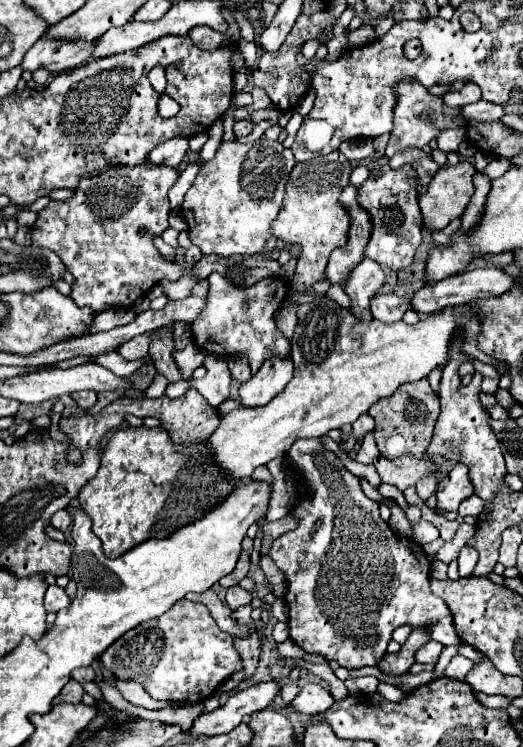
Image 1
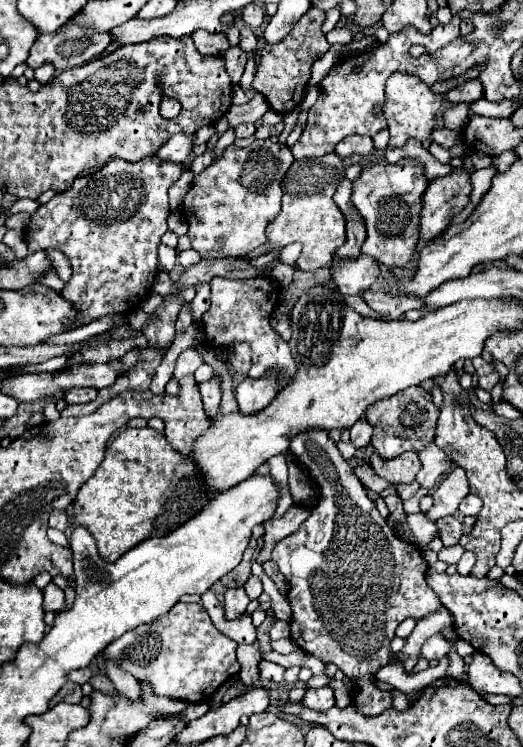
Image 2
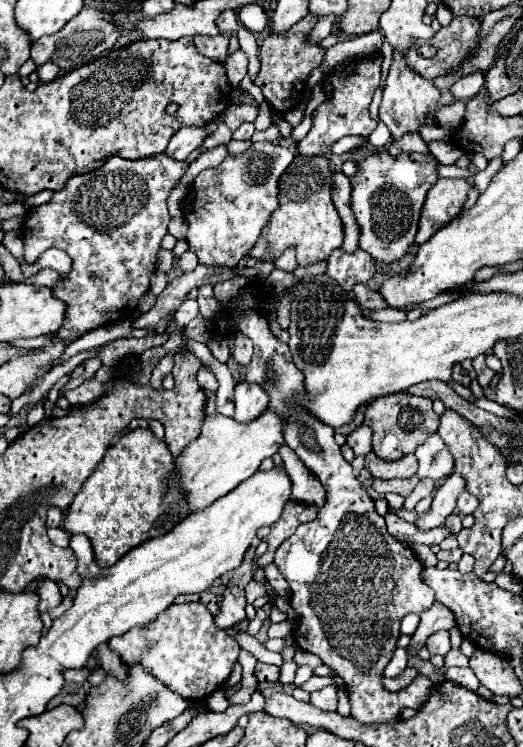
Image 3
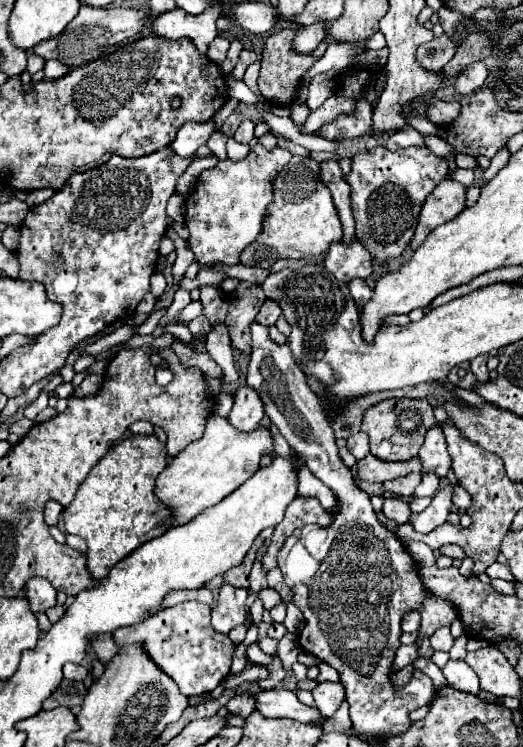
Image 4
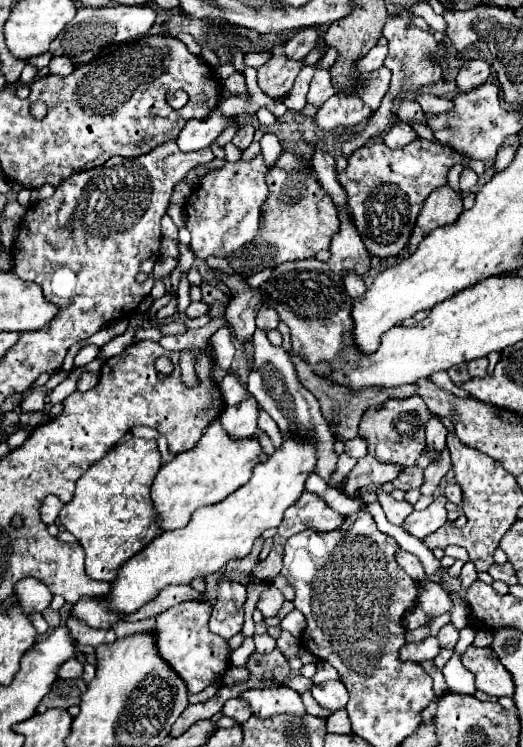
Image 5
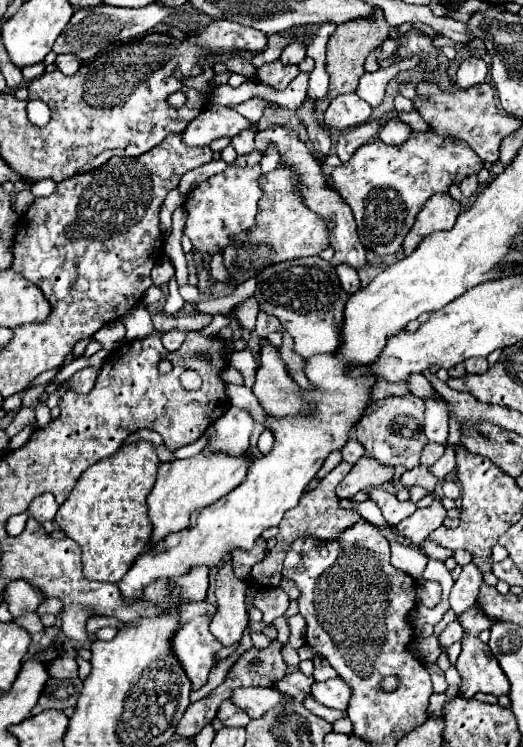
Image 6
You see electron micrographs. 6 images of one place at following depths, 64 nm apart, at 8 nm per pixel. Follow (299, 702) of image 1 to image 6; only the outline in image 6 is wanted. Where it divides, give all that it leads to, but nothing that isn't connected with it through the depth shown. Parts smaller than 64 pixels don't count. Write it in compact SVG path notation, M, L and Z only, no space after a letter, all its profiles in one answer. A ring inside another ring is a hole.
M332 678L332 680L326 680L326 682L316 682L312 686L312 696L322 706L336 708L336 710L346 710L348 700L352 696L352 688L342 678Z

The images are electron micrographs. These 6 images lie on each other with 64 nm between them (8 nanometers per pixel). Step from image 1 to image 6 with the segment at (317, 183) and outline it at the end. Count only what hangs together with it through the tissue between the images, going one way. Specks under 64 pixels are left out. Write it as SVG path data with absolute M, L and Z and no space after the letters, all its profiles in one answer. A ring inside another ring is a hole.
M278 166L274 172L260 176L260 188L262 198L258 202L258 214L256 214L256 228L248 232L248 240L232 240L228 248L224 248L224 266L230 276L230 284L238 286L246 282L248 278L254 278L258 272L262 272L266 266L272 266L276 262L302 258L302 256L314 256L328 248L328 230L324 220L308 210L302 202L300 192L296 190L298 184L294 180L296 176L286 166Z

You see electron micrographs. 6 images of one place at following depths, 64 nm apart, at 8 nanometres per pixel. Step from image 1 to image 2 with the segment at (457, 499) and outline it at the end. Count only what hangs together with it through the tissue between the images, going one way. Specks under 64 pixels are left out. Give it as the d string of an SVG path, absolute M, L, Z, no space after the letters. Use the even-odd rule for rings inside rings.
M454 468L438 486L438 490L432 494L434 506L424 514L430 522L436 522L448 514L454 514L458 510L460 500L468 494L468 482L466 472L462 468Z

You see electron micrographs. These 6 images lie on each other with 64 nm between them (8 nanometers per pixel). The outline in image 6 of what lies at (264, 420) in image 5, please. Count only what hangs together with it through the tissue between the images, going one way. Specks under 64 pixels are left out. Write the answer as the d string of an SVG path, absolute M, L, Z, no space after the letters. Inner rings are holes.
M226 384L226 392L228 392L228 396L230 396L230 400L232 400L232 406L238 406L238 408L244 408L246 412L250 412L252 414L252 418L256 420L256 422L260 422L260 424L264 424L264 408L260 406L260 402L256 400L256 396L252 394L252 390L250 388L246 388L246 386L234 386L234 384Z

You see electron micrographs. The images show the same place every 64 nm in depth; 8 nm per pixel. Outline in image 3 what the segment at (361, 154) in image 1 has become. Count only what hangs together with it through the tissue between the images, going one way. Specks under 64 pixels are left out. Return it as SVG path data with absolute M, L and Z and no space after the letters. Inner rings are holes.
M346 136L334 143L331 147L331 152L337 155L351 152L354 149L362 148L368 142L367 138L361 136Z

